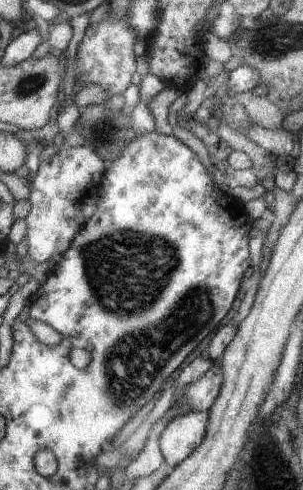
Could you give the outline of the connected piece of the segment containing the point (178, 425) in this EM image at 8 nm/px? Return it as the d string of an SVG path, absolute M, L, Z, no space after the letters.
M189 412L169 421L159 438L164 463L174 469L203 442L209 413Z

